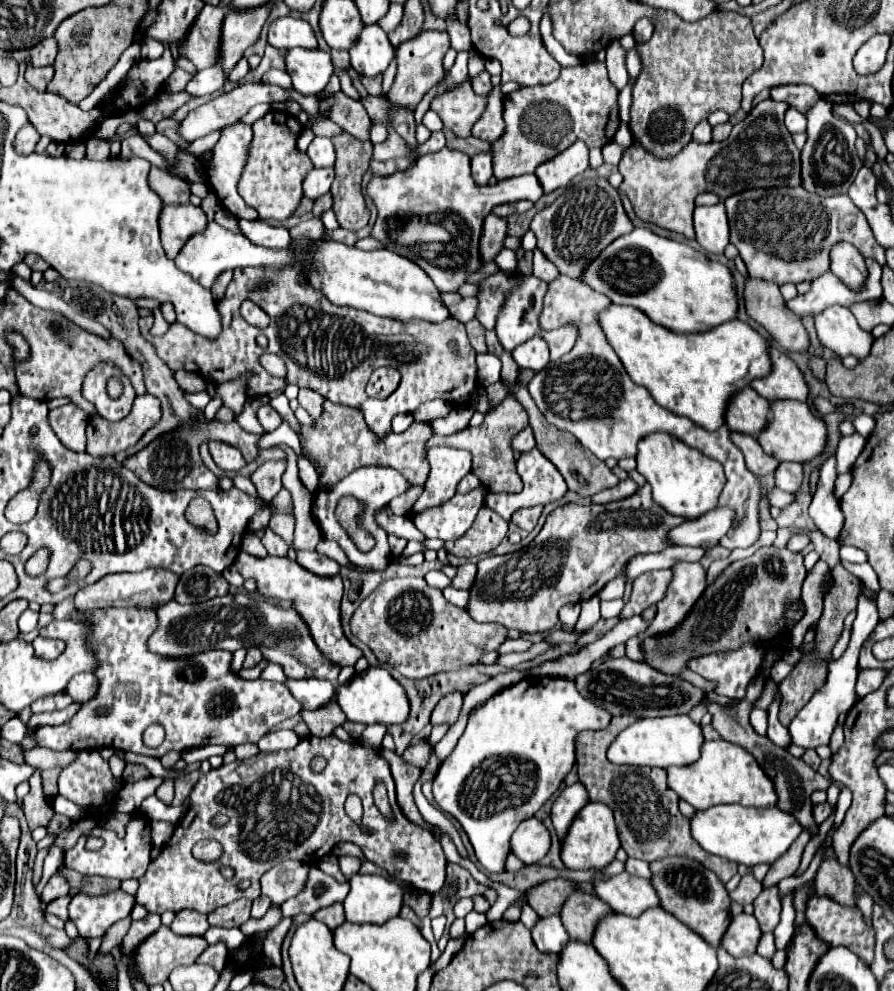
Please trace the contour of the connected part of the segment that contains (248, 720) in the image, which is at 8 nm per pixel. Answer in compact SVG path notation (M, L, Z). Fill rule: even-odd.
M74 610L70 620L90 626L90 640L86 644L90 644L100 662L94 670L100 682L98 696L80 704L80 710L64 724L36 728L36 746L76 752L82 752L82 748L100 750L102 746L112 746L122 752L162 758L170 750L184 752L206 744L256 744L270 728L296 716L302 706L316 710L334 700L334 684L328 680L306 678L306 682L288 682L294 696L278 682L242 680L236 672L230 672L232 652L210 650L192 656L190 662L186 662L186 656L182 660L158 656L146 648L148 636L158 626L154 610ZM100 706L112 706L112 722L98 722L96 708ZM154 722L166 730L166 740L156 750L142 744L142 732Z

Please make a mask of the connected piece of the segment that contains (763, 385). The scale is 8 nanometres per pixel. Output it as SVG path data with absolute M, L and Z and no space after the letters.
M768 348L772 370L768 376L752 380L750 386L766 400L808 400L808 386L798 366L776 348Z

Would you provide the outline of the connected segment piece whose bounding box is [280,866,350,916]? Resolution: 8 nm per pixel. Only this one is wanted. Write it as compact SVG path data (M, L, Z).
M310 866L310 878L306 880L306 890L298 896L286 900L282 908L282 916L296 916L300 912L312 916L320 908L332 906L334 902L344 902L348 894L348 882L340 884L332 876L324 874L318 866Z

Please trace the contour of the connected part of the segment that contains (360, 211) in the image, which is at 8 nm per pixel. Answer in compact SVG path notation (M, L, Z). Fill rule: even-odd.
M338 134L332 138L334 150L336 150L336 178L332 182L332 196L334 196L334 206L332 210L336 212L336 218L342 228L348 230L360 230L368 224L370 220L370 210L366 208L364 194L362 194L362 176L368 170L368 164L372 160L372 144L366 140L354 140L350 134Z

